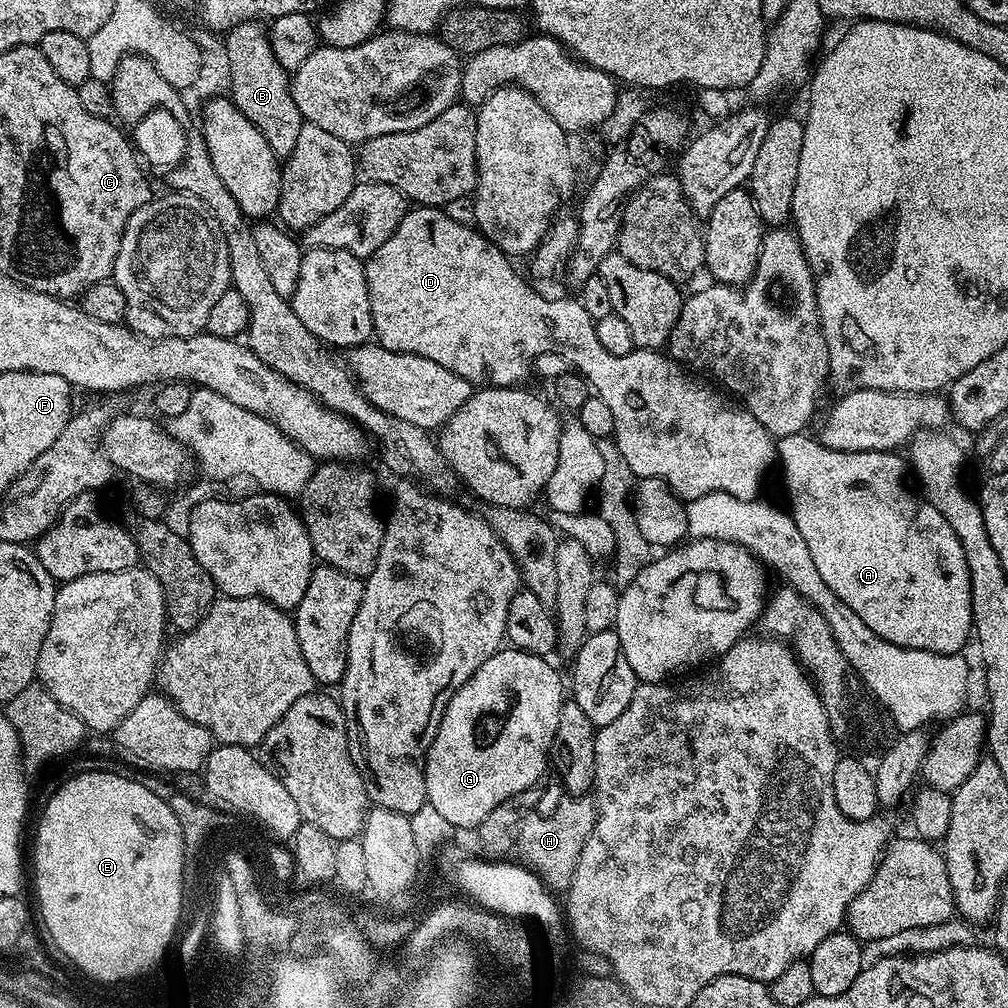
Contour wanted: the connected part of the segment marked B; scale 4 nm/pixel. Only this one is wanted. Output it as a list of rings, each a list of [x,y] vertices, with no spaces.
[[[253,22],[239,24],[223,37],[227,57],[230,58],[230,99],[254,126],[270,142],[270,150],[274,150],[277,158],[287,158],[298,143],[298,133],[305,124],[298,106],[292,97],[290,74],[274,58],[272,43],[268,40],[268,32],[263,23]]]

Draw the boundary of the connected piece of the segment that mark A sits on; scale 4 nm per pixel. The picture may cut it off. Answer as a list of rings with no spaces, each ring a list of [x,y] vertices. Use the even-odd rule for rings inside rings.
[[[795,432],[789,436],[782,436],[776,440],[776,454],[778,457],[778,468],[784,471],[784,484],[788,487],[788,504],[792,521],[798,526],[798,534],[802,534],[807,548],[810,549],[810,558],[814,558],[814,566],[818,566],[818,574],[822,574],[822,582],[834,590],[874,634],[881,636],[886,642],[890,642],[899,648],[913,648],[914,650],[927,650],[947,656],[959,653],[960,647],[973,635],[972,627],[972,595],[970,594],[970,570],[966,566],[966,554],[962,550],[962,542],[958,542],[958,534],[938,514],[936,507],[925,500],[923,495],[914,493],[908,489],[904,481],[906,476],[906,464],[903,459],[896,457],[895,451],[890,452],[839,452],[830,450],[820,443],[819,439],[808,437],[804,432]]]

